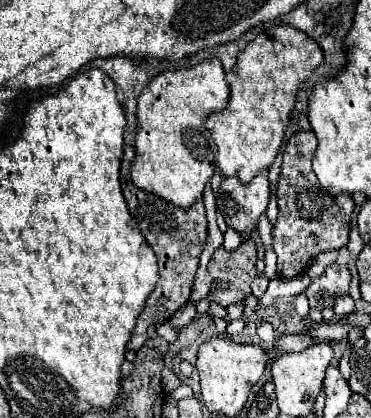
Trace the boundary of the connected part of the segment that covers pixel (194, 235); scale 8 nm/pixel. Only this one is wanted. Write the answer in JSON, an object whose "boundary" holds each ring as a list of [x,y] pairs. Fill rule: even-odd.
{"boundary":[[[133,182],[132,187],[122,187],[122,191],[124,191],[130,213],[138,221],[140,231],[144,233],[148,245],[154,249],[154,253],[158,257],[158,267],[160,267],[160,281],[156,285],[156,291],[150,293],[146,307],[140,313],[134,333],[128,341],[128,349],[138,351],[146,341],[148,327],[168,321],[190,299],[190,289],[192,289],[192,283],[196,277],[200,253],[206,245],[208,219],[206,219],[202,199],[198,199],[190,209],[180,209],[180,207],[174,207],[172,203],[168,203],[152,193],[138,189]]]}

